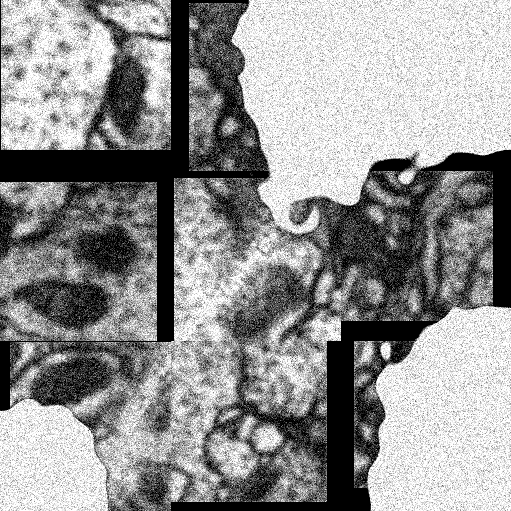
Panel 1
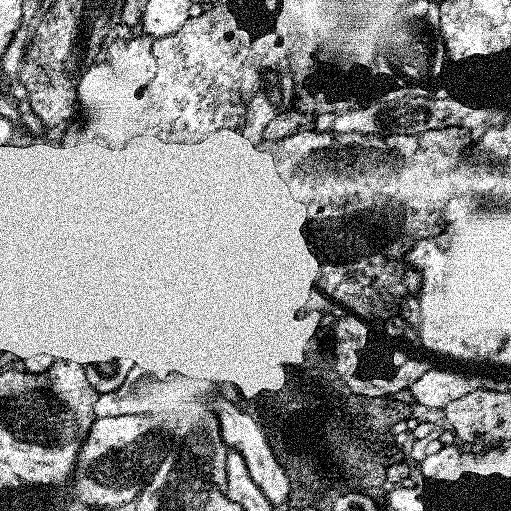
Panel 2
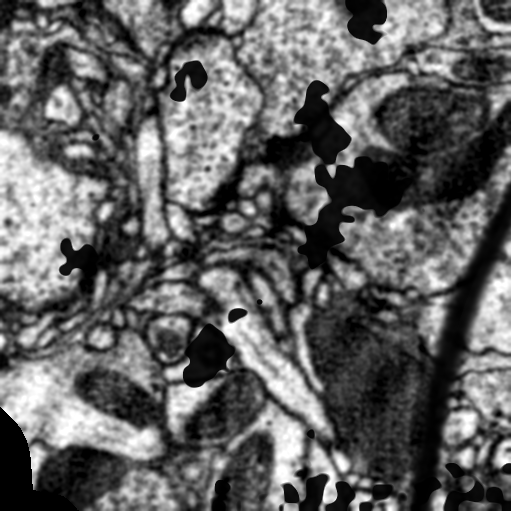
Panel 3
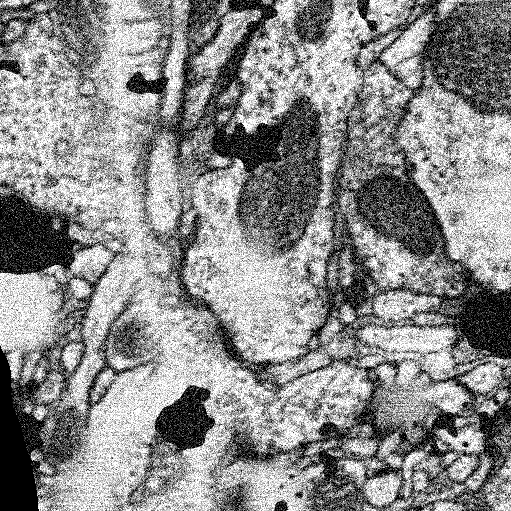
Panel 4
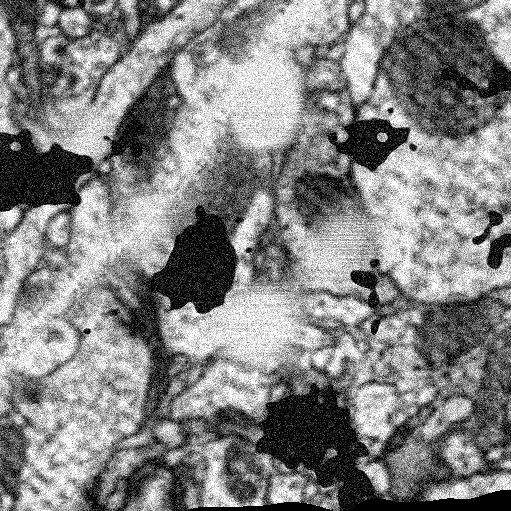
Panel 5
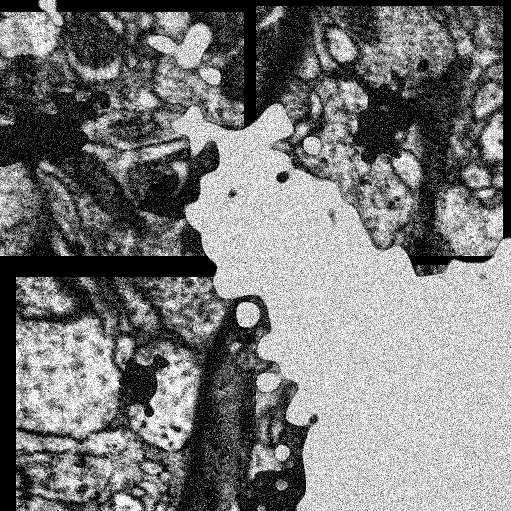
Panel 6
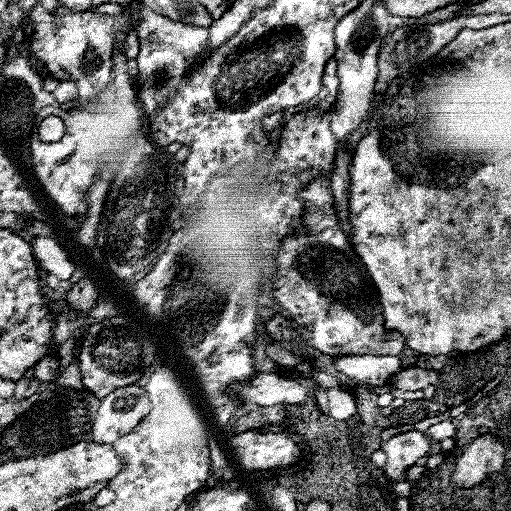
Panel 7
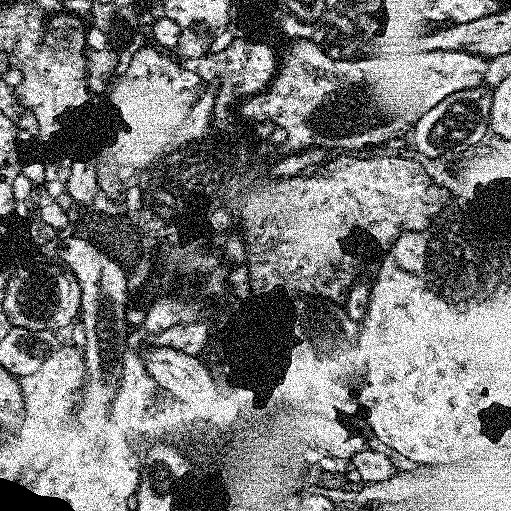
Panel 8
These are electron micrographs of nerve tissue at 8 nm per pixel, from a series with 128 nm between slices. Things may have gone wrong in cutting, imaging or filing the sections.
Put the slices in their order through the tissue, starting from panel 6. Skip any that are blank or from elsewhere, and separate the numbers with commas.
6, 3, 2, 1, 8, 7, 5, 4

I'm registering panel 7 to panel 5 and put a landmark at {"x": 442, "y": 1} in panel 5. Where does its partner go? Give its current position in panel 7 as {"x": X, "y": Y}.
{"x": 421, "y": 41}

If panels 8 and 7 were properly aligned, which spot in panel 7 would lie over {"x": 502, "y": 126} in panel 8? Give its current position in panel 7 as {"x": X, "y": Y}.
{"x": 406, "y": 6}

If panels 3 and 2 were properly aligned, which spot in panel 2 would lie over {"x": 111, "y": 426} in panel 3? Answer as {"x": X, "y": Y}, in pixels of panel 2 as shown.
{"x": 55, "y": 467}

